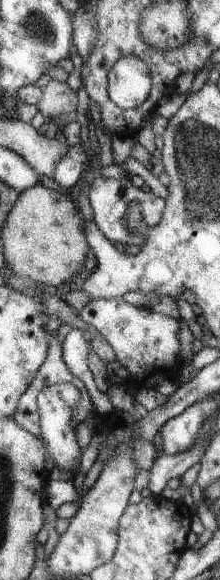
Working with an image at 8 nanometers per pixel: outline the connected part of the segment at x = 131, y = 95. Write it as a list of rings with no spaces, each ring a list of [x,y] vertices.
[[[135,56],[119,58],[109,71],[109,96],[124,110],[141,105],[149,97],[152,84],[150,67]]]

